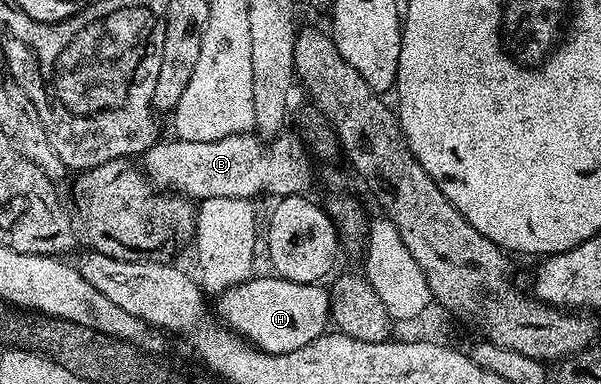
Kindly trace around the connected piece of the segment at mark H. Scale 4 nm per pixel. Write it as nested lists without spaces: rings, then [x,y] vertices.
[[[273,273],[260,275],[217,296],[218,315],[231,332],[237,333],[247,344],[273,355],[292,353],[292,349],[300,349],[300,345],[308,345],[308,341],[327,334],[332,320],[330,292],[325,286],[279,279]]]

